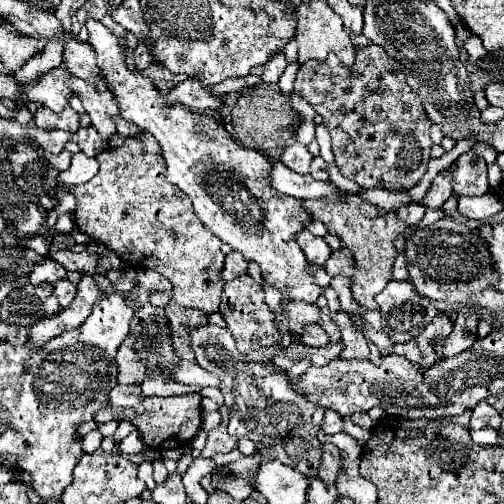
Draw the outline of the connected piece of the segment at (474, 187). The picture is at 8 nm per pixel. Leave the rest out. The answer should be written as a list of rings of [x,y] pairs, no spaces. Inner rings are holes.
[[[474,149],[462,153],[452,163],[450,179],[452,179],[452,189],[456,195],[478,197],[490,191],[490,185],[486,179],[486,161]]]

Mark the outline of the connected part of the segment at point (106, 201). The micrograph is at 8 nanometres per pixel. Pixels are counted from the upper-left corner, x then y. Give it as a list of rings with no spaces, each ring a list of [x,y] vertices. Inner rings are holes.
[[[142,131],[136,139],[124,139],[122,147],[98,153],[96,161],[100,163],[100,171],[88,183],[76,187],[57,185],[57,191],[65,189],[76,197],[76,227],[118,253],[126,267],[150,267],[168,277],[174,290],[174,303],[216,313],[226,283],[222,279],[224,253],[220,251],[220,241],[194,215],[192,201],[164,179],[166,163],[156,137]]]

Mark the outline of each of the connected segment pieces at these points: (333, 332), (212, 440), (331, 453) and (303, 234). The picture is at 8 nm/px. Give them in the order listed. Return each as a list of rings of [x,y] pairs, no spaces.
[[[322,307],[322,309],[320,309],[320,319],[318,319],[318,325],[326,331],[326,335],[328,335],[328,339],[330,339],[332,343],[338,343],[338,341],[342,339],[338,325],[336,325],[336,323],[330,319],[330,315],[328,315],[328,307]]]
[[[224,407],[220,409],[220,413],[222,413],[222,423],[216,429],[208,431],[208,441],[206,441],[206,447],[202,449],[203,457],[212,457],[217,453],[226,454],[231,452],[232,449],[236,449],[238,439],[236,437],[230,437],[228,431],[226,431],[228,413],[226,413]]]
[[[322,445],[322,459],[318,467],[318,477],[324,479],[326,483],[336,483],[336,475],[340,471],[340,451],[336,451],[336,445]]]
[[[300,231],[300,233],[296,233],[294,235],[294,239],[296,239],[296,243],[300,245],[300,249],[304,251],[304,255],[306,255],[306,259],[310,261],[310,263],[314,263],[314,265],[324,265],[326,263],[326,259],[330,257],[330,253],[332,253],[332,249],[328,247],[328,243],[322,239],[322,237],[314,237],[310,231]]]

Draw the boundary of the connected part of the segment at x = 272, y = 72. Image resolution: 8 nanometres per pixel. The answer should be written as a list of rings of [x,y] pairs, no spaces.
[[[276,53],[276,55],[264,65],[262,81],[266,81],[266,83],[278,83],[280,75],[284,73],[284,69],[286,69],[286,57],[284,57],[284,53]]]

